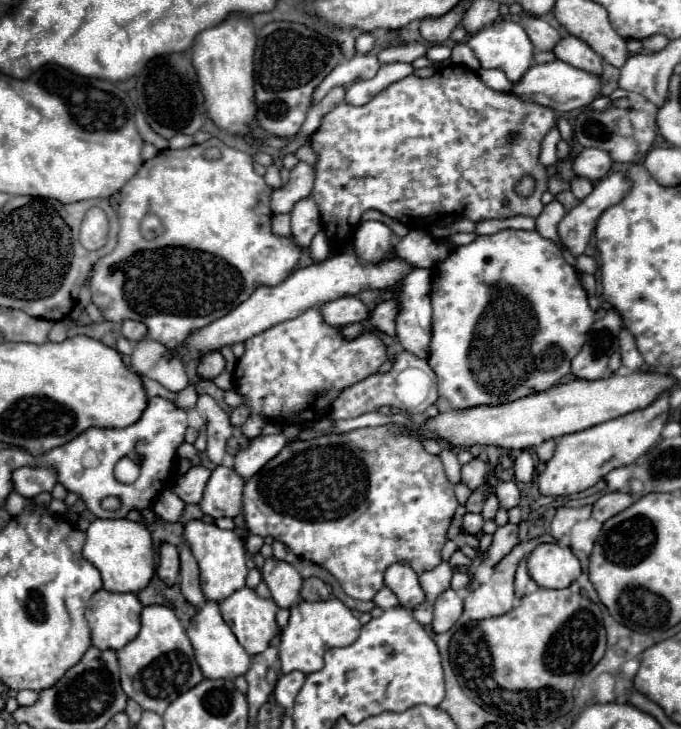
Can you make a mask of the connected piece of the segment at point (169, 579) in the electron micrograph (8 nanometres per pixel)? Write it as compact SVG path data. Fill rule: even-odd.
M161 543L159 545L159 567L157 575L167 583L175 585L179 577L179 549L171 543Z

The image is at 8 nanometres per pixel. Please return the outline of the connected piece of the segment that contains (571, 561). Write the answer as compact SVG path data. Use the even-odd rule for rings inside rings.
M541 543L527 557L527 569L539 587L565 589L579 575L581 565L569 547L557 543Z

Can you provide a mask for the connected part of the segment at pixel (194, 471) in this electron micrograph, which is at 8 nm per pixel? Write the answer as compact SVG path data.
M193 465L185 475L181 475L175 483L173 483L173 493L179 495L185 503L199 503L203 497L203 489L205 483L209 479L211 471L207 467L201 465Z

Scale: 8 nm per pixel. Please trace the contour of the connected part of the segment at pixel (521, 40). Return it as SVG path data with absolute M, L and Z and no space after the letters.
M497 19L491 25L485 25L477 33L473 33L467 41L467 45L473 49L473 53L479 57L481 67L485 69L501 69L509 77L509 81L519 83L525 71L533 63L533 43L529 41L525 29L513 21L513 19Z

